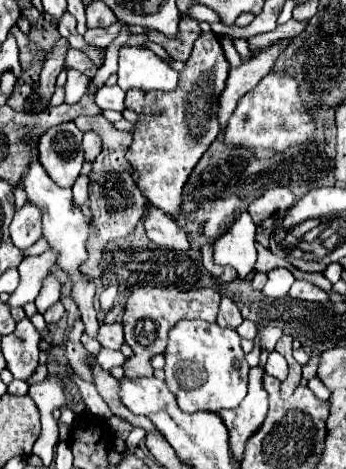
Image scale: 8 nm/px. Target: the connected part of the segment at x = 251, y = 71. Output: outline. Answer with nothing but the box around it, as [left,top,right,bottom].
[217,39,291,131]

